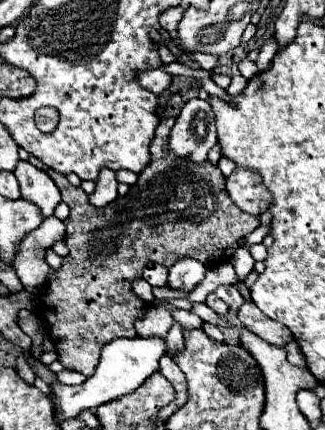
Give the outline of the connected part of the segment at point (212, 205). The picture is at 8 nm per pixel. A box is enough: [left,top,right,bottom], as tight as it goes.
[39,116,259,376]

